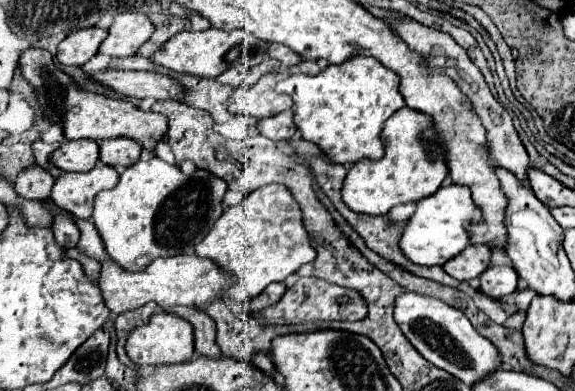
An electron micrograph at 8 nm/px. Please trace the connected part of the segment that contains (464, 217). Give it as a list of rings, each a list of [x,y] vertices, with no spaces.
[[[459,185],[441,187],[435,195],[431,195],[429,199],[421,199],[417,203],[415,213],[409,217],[403,229],[399,249],[409,261],[417,265],[425,265],[425,267],[443,265],[447,263],[447,259],[451,259],[453,255],[463,251],[463,247],[469,245],[467,225],[473,221],[479,221],[479,217],[481,217],[481,211],[479,207],[475,207],[471,199],[471,191]]]

